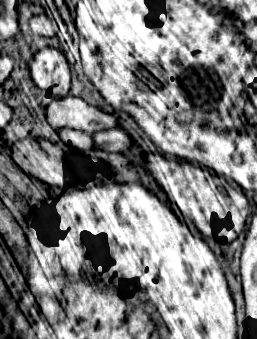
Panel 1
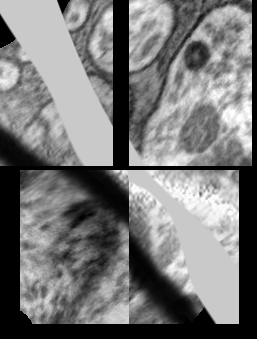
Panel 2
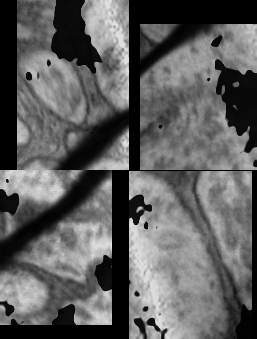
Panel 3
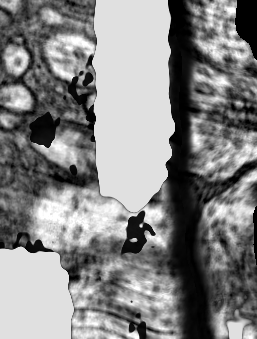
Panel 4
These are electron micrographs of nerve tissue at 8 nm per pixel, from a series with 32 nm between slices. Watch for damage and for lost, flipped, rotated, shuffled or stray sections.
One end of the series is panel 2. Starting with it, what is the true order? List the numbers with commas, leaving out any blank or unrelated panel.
2, 4, 3, 1

